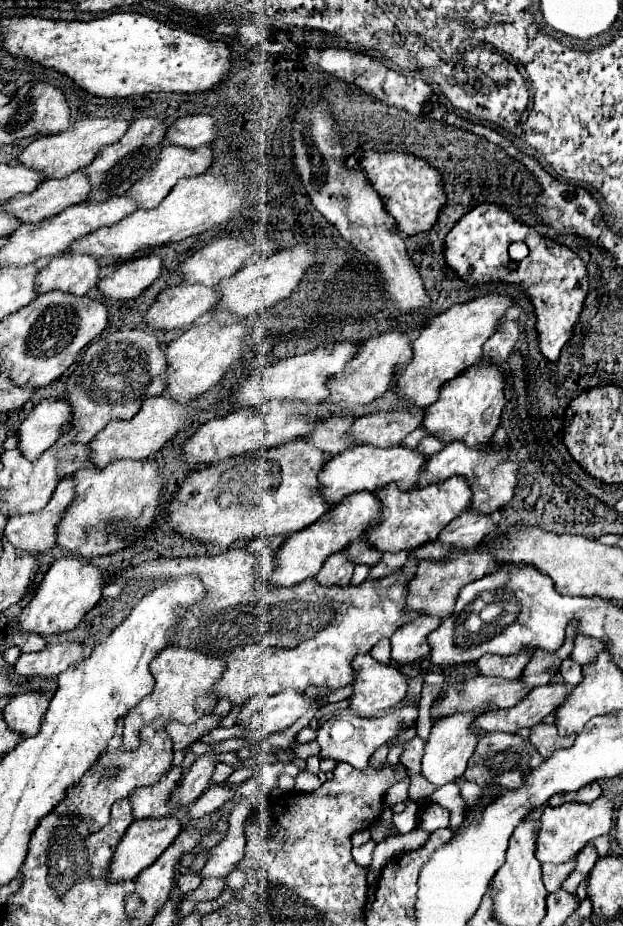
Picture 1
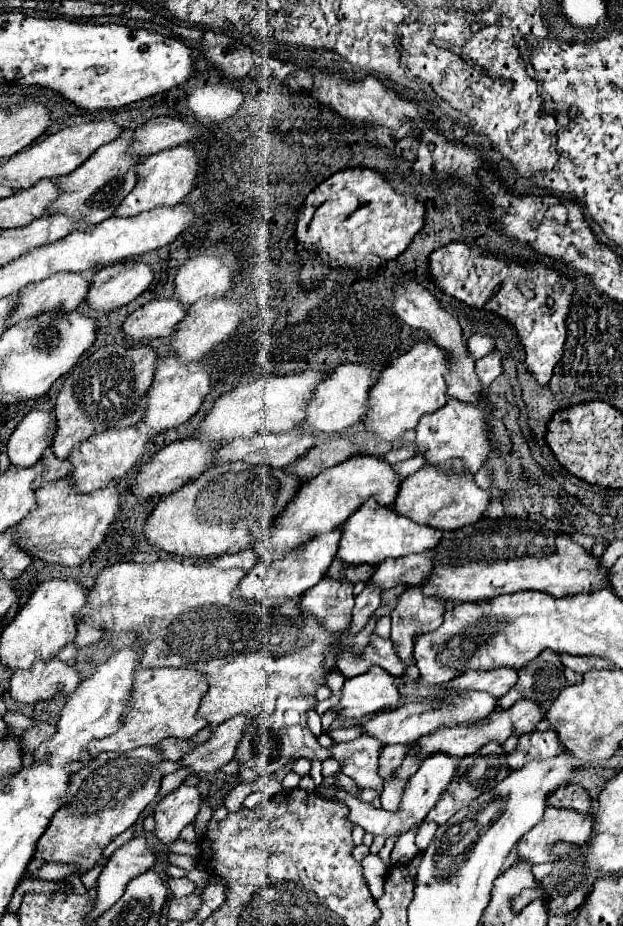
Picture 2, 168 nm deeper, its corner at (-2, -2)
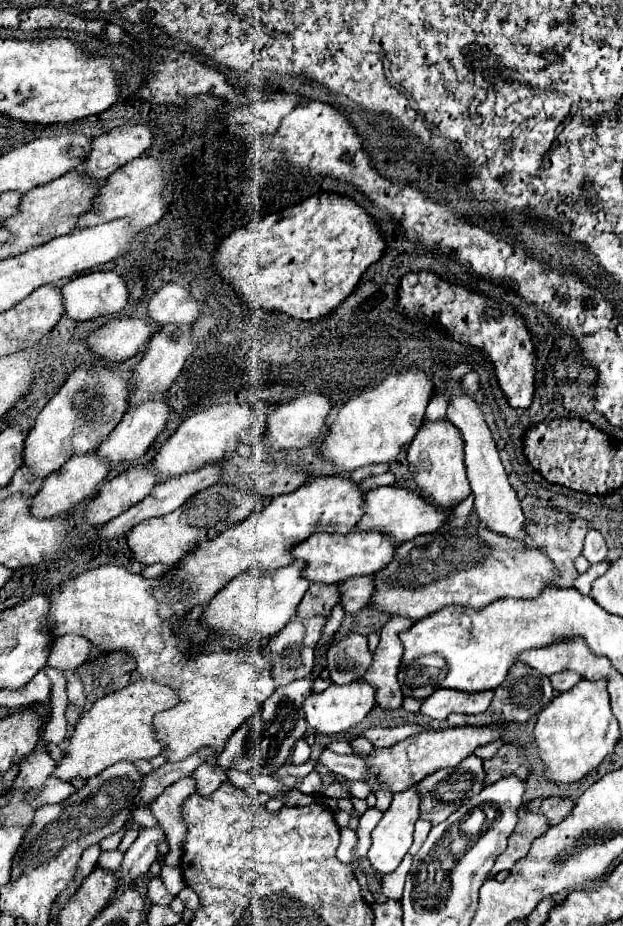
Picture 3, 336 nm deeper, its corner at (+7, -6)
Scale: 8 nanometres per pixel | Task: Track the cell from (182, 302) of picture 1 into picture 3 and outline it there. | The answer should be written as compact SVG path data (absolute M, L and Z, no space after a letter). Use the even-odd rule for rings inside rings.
M137 317L113 319L107 325L95 329L89 335L87 345L93 353L105 359L125 361L141 351L141 347L153 337L155 327L155 323Z

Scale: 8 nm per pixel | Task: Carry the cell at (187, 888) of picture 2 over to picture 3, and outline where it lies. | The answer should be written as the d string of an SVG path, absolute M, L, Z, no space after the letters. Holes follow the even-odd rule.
M153 877L149 881L147 895L149 895L151 903L155 903L155 905L169 905L173 901L173 895L167 891L167 887L163 885L163 881L159 877Z

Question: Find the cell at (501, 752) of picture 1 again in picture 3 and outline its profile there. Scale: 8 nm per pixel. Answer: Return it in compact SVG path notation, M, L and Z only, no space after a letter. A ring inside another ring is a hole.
M471 755L469 759L463 759L457 767L441 769L429 777L425 777L419 783L419 795L421 795L421 805L425 807L421 813L421 819L431 821L433 825L445 821L453 811L457 811L463 803L469 801L469 797L477 795L485 785L485 769L483 769L483 759Z

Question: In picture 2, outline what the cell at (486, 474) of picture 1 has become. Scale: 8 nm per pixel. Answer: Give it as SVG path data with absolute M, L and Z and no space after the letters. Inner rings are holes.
M454 459L454 473L442 475L434 467L422 467L414 475L406 477L400 483L400 491L396 503L392 505L398 515L412 519L418 525L430 525L434 529L460 529L464 525L476 523L482 519L486 507L490 503L490 495L474 483L474 477L462 473L462 461Z

